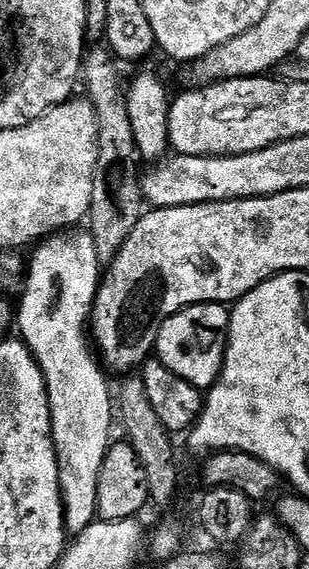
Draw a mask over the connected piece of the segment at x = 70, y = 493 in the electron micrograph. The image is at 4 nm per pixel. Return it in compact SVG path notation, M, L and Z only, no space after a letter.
M71 227L51 234L40 241L34 251L32 261L28 263L24 279L26 287L18 309L16 307L16 317L18 313L21 340L25 341L46 376L46 390L50 396L50 422L54 432L54 450L62 492L62 514L67 530L77 535L98 517L96 487L100 483L100 467L112 444L110 424L116 421L115 406L110 406L110 385L105 377L107 374L88 340L89 320L93 313L95 295L98 294L101 284L102 262L96 255L95 240L89 230L80 227Z

